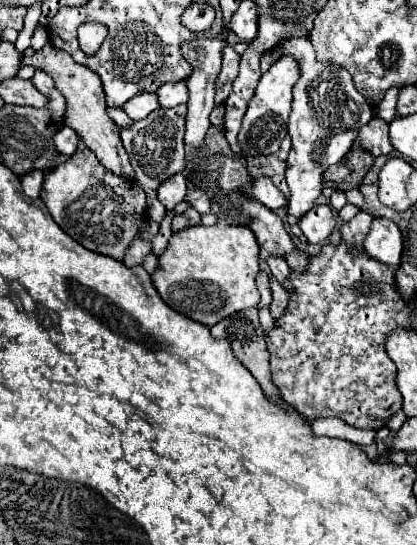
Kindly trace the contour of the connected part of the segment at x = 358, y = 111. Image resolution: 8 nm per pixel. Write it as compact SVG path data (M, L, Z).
M308 38L286 40L280 50L282 56L292 56L298 62L300 78L292 88L292 112L288 120L288 136L292 140L286 182L290 186L290 206L288 212L302 218L320 198L322 186L320 178L330 164L338 164L352 148L360 128L374 116L366 98L354 88L352 76L342 66L334 62L316 60L314 46Z

